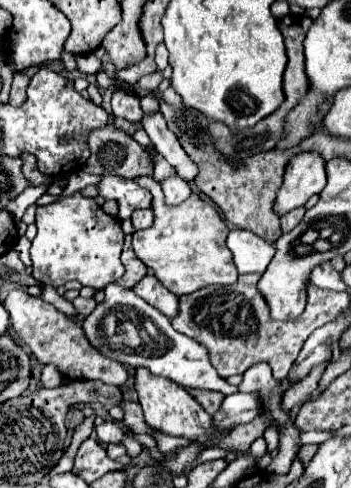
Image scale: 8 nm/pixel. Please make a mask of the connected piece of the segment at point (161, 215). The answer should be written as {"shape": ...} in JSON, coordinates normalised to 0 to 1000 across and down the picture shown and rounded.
{"shape":[[[399,361],[393,377],[422,385],[439,402],[433,422],[444,451],[416,471],[387,471],[376,484],[376,504],[387,525],[422,545],[422,553],[501,607],[541,602],[593,582],[667,582],[678,570],[661,520],[644,512],[644,480],[655,475],[644,455],[621,443],[615,426],[575,414],[564,398],[547,398],[524,418],[501,426],[467,422],[456,377],[427,361]]]}

